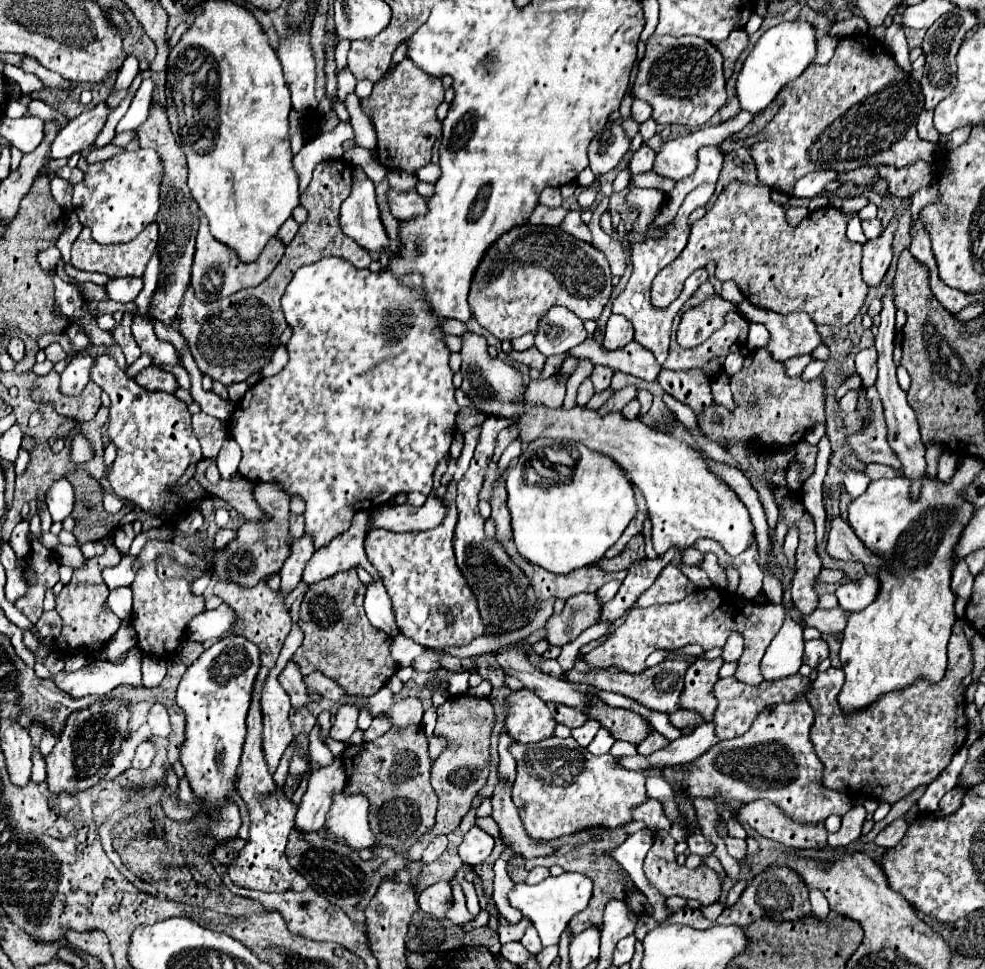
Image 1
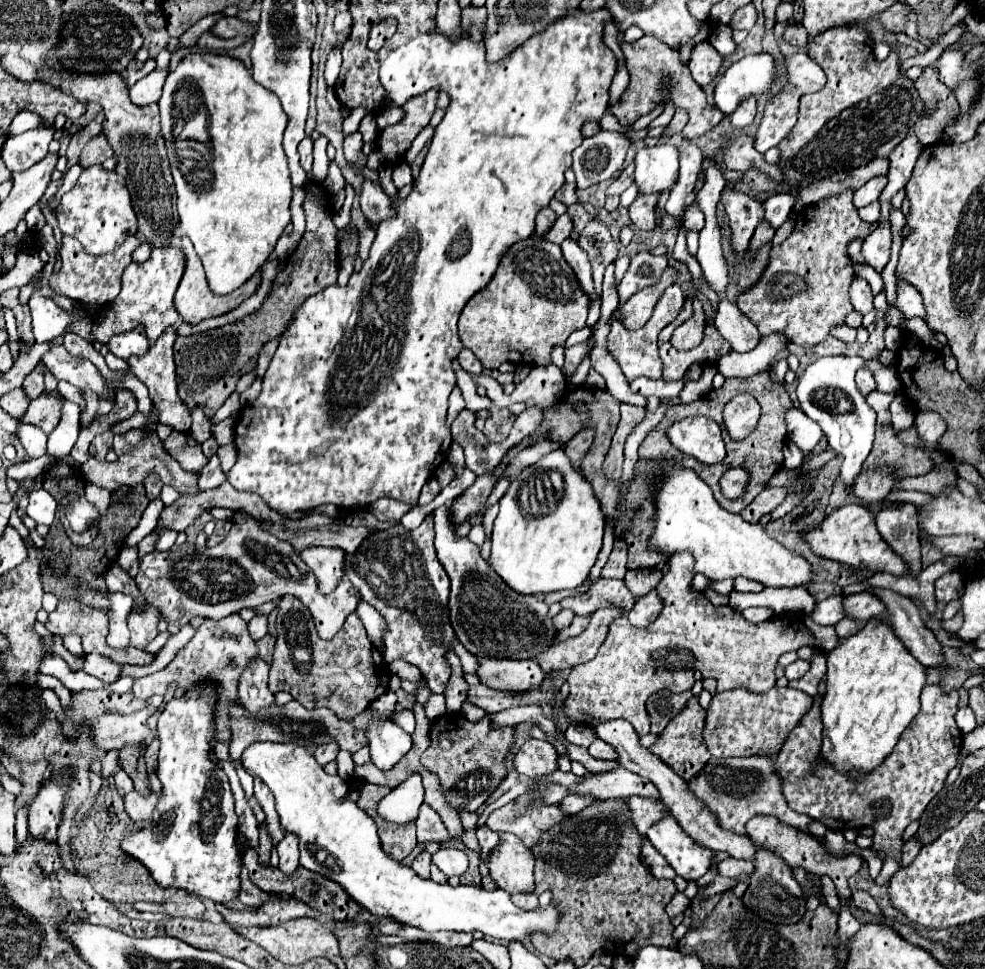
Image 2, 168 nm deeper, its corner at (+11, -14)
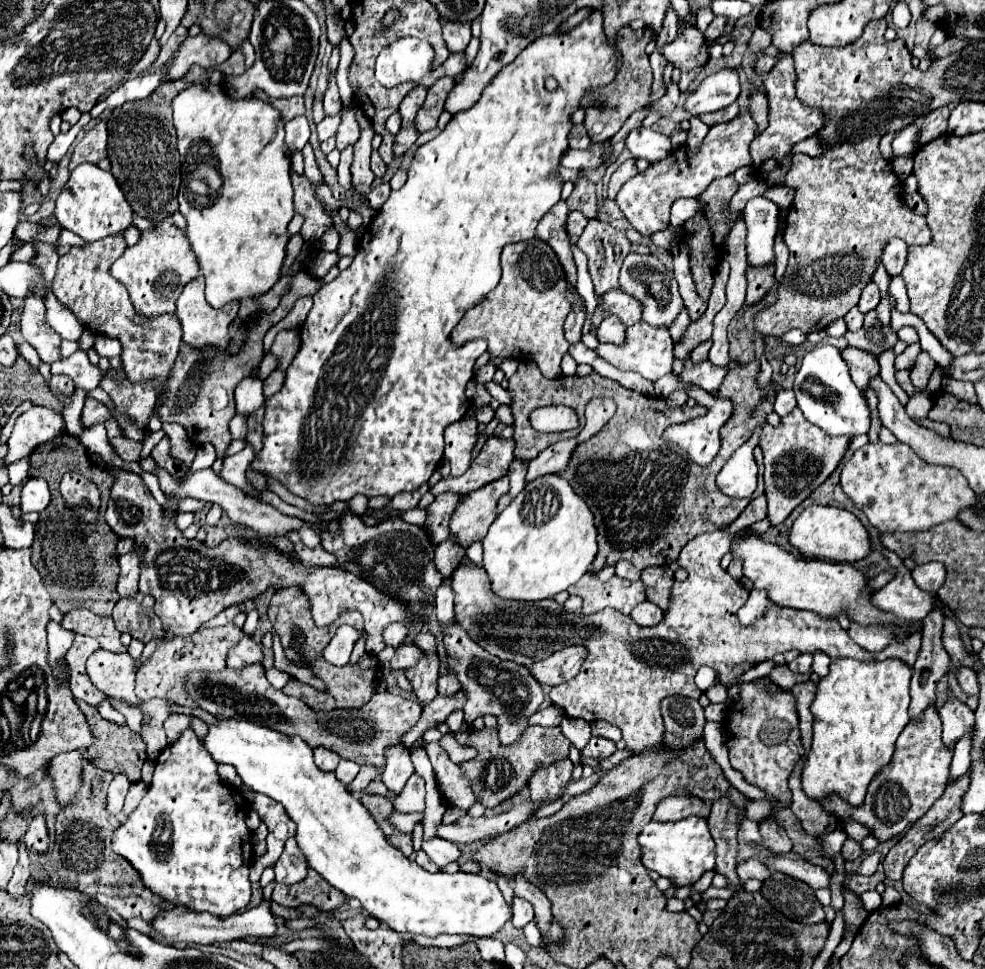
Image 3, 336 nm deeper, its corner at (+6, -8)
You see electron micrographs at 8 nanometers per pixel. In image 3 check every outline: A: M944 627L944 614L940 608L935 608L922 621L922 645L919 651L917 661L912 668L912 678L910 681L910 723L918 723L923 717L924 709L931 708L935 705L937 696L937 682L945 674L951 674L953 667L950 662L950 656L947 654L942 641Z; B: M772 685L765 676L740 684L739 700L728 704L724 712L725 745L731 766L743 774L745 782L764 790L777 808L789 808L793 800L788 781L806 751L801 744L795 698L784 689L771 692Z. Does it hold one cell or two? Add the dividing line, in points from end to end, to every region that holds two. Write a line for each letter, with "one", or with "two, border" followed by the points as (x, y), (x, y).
A: one
B: one

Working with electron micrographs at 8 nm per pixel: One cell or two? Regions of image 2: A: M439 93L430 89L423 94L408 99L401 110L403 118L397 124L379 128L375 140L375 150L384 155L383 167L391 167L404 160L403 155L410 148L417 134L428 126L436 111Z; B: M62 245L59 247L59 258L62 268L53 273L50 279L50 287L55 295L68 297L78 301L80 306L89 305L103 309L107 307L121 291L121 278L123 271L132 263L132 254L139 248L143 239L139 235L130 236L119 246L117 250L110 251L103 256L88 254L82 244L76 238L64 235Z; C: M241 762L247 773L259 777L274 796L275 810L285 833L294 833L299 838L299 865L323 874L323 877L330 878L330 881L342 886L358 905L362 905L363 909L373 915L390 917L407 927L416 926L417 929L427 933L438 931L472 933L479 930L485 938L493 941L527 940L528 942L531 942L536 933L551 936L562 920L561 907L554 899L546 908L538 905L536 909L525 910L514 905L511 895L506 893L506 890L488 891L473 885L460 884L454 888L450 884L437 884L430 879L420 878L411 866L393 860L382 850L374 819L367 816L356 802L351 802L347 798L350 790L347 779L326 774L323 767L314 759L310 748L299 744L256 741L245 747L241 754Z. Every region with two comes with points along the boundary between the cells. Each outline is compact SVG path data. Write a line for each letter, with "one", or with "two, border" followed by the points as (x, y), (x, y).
A: one
B: one
C: one

